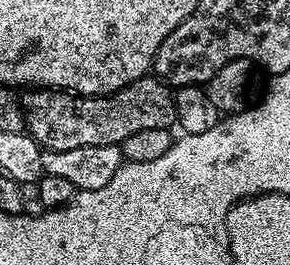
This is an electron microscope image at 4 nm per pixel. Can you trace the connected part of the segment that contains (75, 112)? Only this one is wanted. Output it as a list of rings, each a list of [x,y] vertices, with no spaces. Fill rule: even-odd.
[[[155,75],[143,76],[133,84],[127,84],[107,96],[78,96],[71,92],[62,92],[51,88],[38,88],[23,93],[22,107],[24,109],[25,129],[36,139],[41,149],[78,150],[78,146],[106,146],[121,144],[130,134],[138,134],[138,130],[171,129],[176,124],[176,97],[173,89]]]

